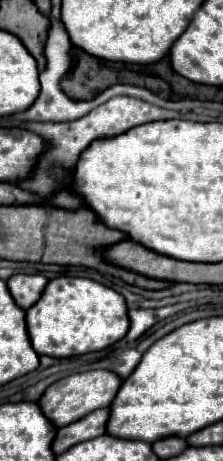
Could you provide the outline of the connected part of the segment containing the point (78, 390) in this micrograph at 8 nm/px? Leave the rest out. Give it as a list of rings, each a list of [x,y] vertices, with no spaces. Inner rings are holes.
[[[89,370],[89,372],[81,372],[81,374],[71,374],[65,376],[57,382],[53,382],[43,396],[39,398],[39,406],[43,410],[45,416],[49,416],[51,424],[61,428],[67,426],[71,422],[77,422],[79,418],[83,418],[85,414],[99,410],[99,408],[109,408],[117,390],[121,386],[121,378],[117,378],[117,374],[111,374],[109,370]]]

